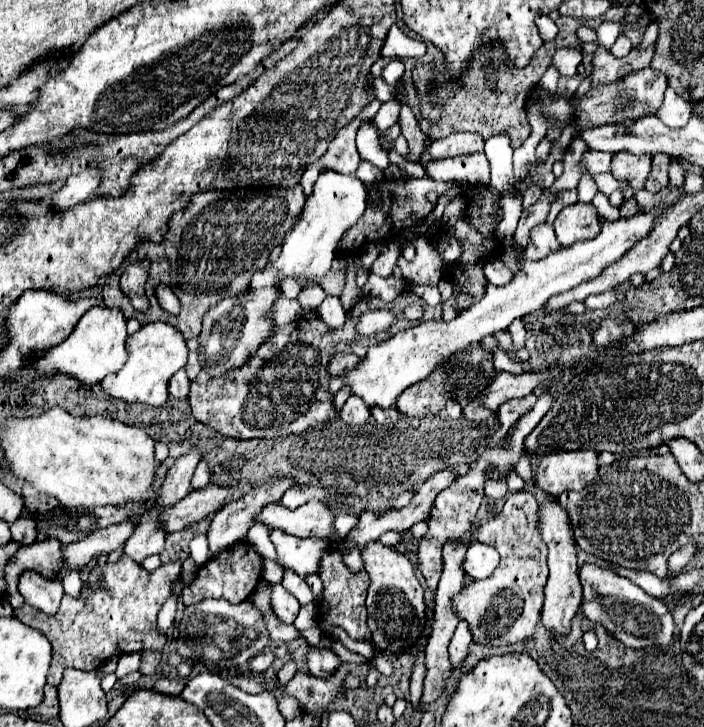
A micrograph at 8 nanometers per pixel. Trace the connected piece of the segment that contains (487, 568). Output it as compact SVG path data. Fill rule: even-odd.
M474 542L474 544L470 544L470 548L466 552L466 560L464 560L462 568L474 580L484 580L484 578L492 576L498 562L500 562L500 556L492 546Z

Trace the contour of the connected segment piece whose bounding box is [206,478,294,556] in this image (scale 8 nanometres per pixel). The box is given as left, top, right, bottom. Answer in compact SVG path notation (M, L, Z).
M280 478L272 482L264 482L262 486L254 488L246 496L226 504L222 510L216 512L214 520L208 528L208 548L210 556L216 556L220 548L228 548L238 538L244 538L250 526L254 524L254 516L270 502L280 502L282 494L294 484L292 478Z

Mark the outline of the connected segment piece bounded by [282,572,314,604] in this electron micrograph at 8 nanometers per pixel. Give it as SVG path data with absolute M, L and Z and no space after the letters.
M284 572L282 586L284 586L290 594L294 594L294 596L298 598L298 602L300 602L300 604L308 604L308 602L312 602L312 600L314 600L310 586L308 586L300 576L292 576L292 574L288 576L288 572Z

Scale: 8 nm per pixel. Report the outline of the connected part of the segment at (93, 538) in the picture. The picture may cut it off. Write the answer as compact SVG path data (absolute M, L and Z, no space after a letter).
M126 520L120 524L112 524L108 528L100 528L80 542L66 544L64 546L64 568L80 570L90 560L108 556L110 552L122 548L124 542L132 536L136 526L138 524L128 524L128 520Z

